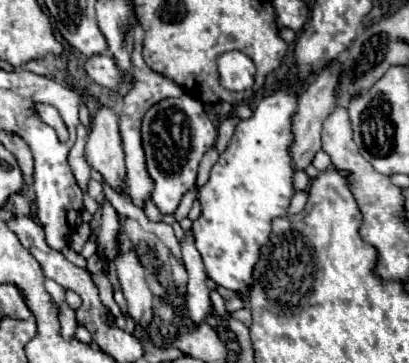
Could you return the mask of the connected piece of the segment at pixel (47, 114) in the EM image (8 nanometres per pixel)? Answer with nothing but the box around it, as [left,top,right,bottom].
[36,104,68,140]

